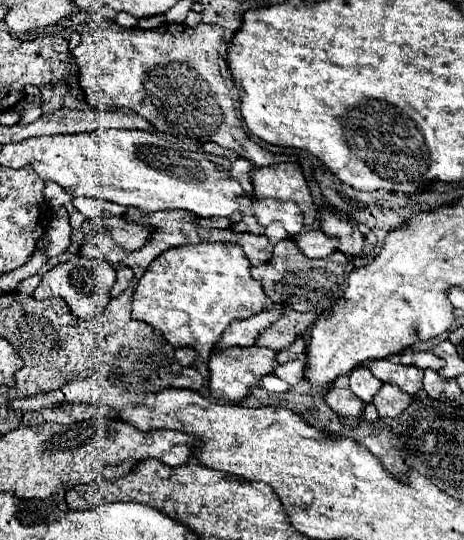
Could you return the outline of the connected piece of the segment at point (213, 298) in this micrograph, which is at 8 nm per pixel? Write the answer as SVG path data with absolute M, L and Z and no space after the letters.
M203 242L163 252L137 282L131 318L159 330L175 348L191 346L208 363L213 346L233 320L265 310L265 294L251 278L251 262L239 244Z

